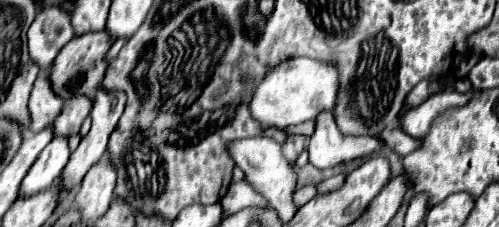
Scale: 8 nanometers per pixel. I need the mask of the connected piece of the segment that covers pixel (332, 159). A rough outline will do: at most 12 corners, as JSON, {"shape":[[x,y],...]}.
{"shape":[[332,111],[316,115],[310,163],[326,169],[386,149],[382,137],[340,135]]}

